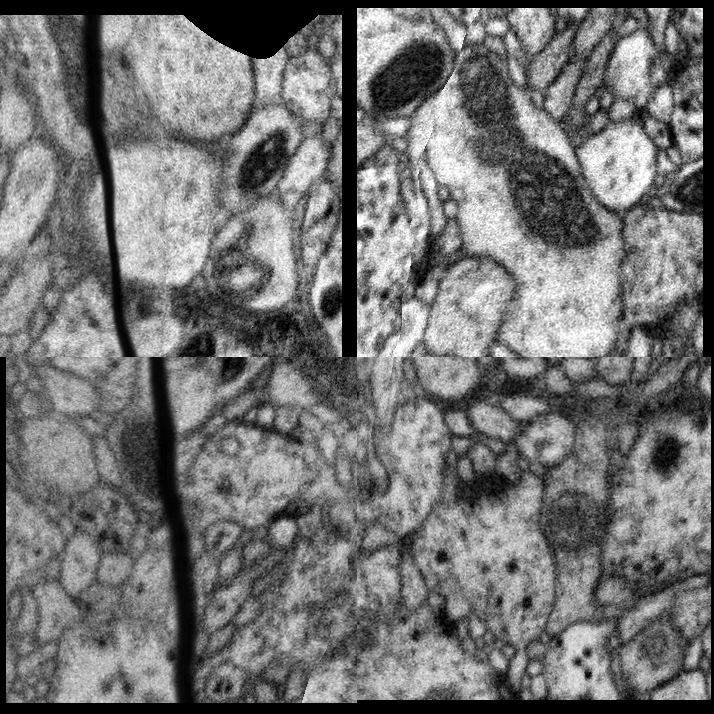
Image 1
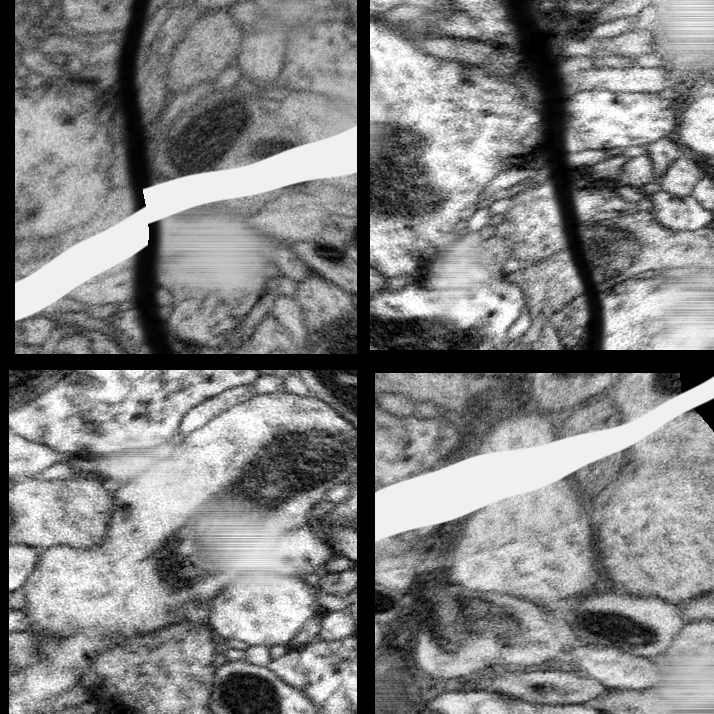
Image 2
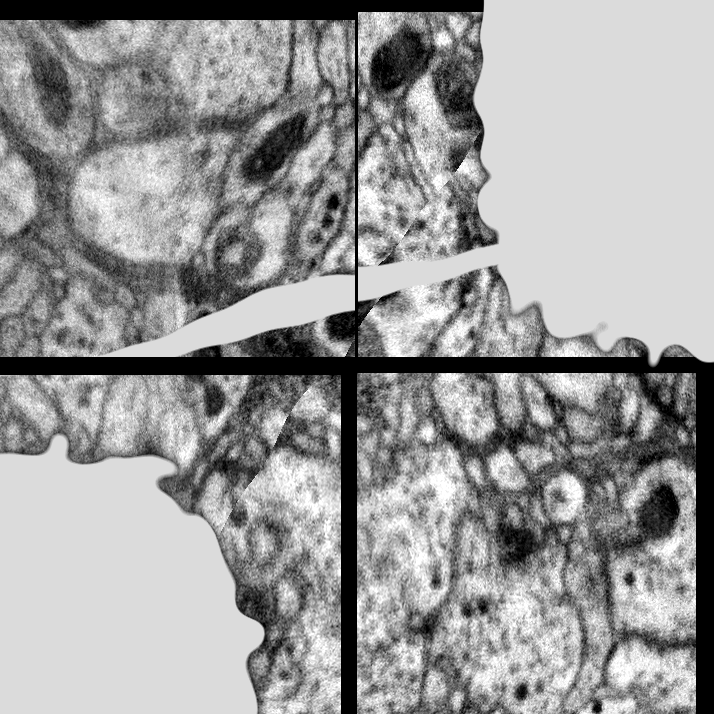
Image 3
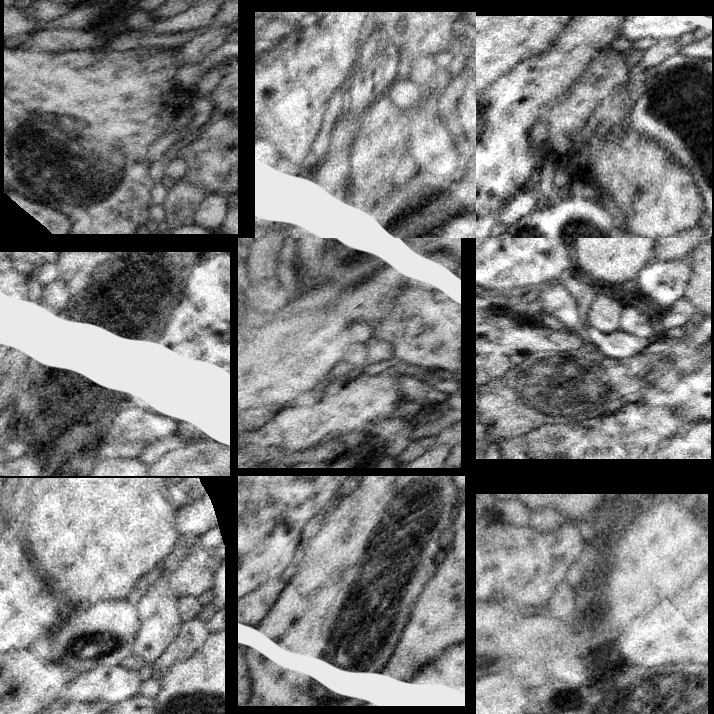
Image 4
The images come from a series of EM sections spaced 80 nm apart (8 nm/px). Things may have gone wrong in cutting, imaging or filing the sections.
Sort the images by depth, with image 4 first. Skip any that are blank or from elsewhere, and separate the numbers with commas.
4, 2, 1, 3

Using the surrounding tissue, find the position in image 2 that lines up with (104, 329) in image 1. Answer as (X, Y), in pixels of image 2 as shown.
(394, 455)

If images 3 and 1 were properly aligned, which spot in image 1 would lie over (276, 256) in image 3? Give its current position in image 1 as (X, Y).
(278, 280)

